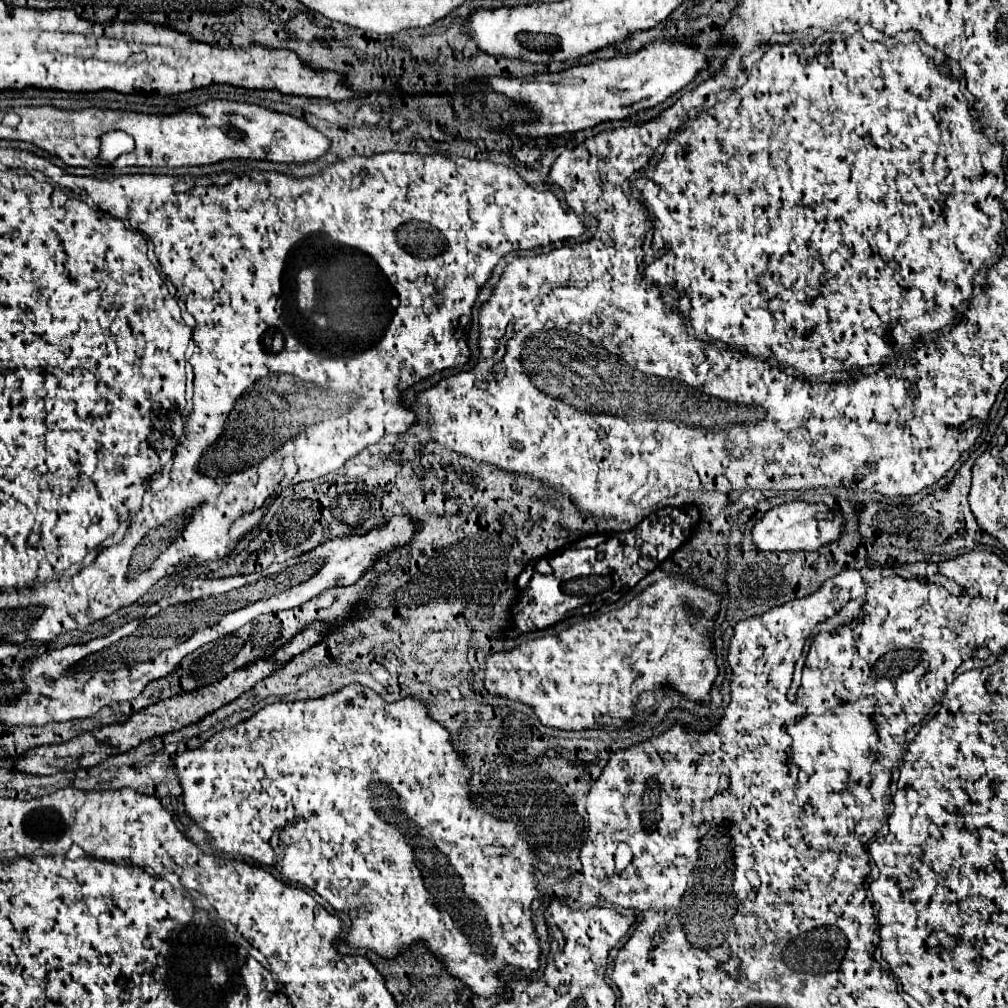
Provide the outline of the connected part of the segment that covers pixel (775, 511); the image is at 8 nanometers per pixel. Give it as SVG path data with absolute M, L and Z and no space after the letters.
M787 502L771 508L763 518L753 524L753 542L761 552L783 552L783 550L817 550L839 538L843 530L843 518L829 510L825 504Z

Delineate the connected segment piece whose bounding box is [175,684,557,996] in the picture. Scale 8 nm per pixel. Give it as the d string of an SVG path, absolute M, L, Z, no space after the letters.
M349 684L341 692L327 694L315 700L299 700L299 702L275 702L259 710L253 718L217 732L211 736L201 748L187 750L175 758L175 768L183 786L185 812L211 834L211 846L227 856L237 860L251 858L261 862L281 874L291 884L315 886L313 890L325 898L335 910L343 910L351 916L353 926L347 934L347 942L355 948L371 948L379 956L393 958L401 948L409 946L413 940L425 940L429 948L445 960L449 972L461 978L475 994L491 996L501 992L505 982L497 980L497 972L501 968L519 968L519 970L537 970L539 968L539 944L531 922L531 902L537 896L537 879L550 879L550 874L557 872L547 864L541 864L529 844L517 836L517 828L509 822L493 820L493 816L479 810L473 802L469 802L467 776L469 772L463 768L459 752L449 742L449 732L439 726L435 720L427 716L425 704L403 698L399 702L387 704L381 696L371 690L355 688Z

